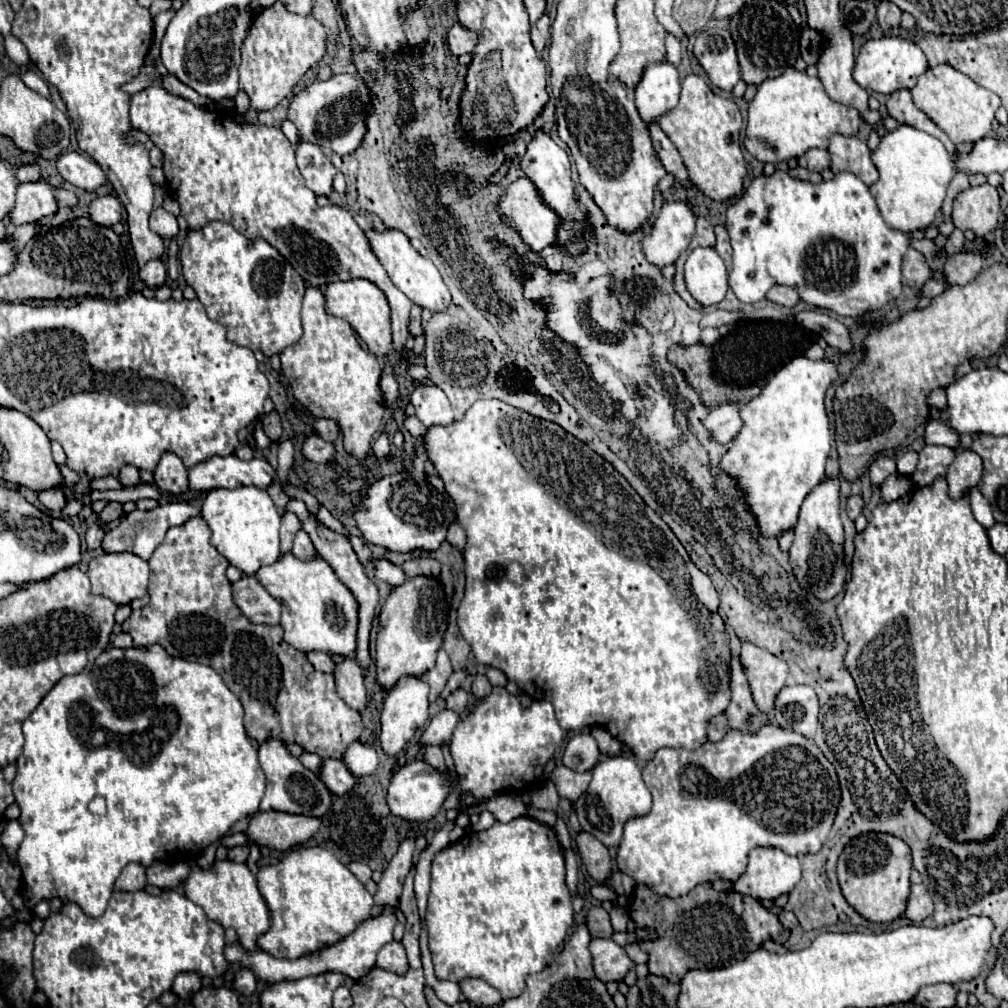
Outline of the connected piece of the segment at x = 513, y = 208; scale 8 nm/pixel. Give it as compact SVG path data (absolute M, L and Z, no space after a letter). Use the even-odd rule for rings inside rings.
M522 176L508 186L508 194L504 196L504 200L500 204L500 214L510 222L512 228L516 228L522 234L522 240L528 244L528 248L532 252L540 252L544 246L556 242L556 230L558 230L560 218L552 208L548 208L542 202L542 198L530 178Z

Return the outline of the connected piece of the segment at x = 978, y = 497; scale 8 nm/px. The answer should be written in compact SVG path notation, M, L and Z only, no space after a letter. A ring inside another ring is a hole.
M978 486L972 488L970 492L970 504L972 504L972 512L976 516L976 520L984 526L984 528L990 528L994 524L994 518L992 518L992 512L988 508L988 502L986 498L978 492Z

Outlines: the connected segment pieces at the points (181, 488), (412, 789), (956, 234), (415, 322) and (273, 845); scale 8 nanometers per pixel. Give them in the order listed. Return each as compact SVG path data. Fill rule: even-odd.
M168 452L160 458L158 468L154 472L154 484L162 492L168 492L174 496L188 492L188 470L176 454Z
M414 760L414 762L408 762L406 766L402 766L390 780L390 786L388 786L388 794L386 794L386 802L390 806L390 812L394 816L400 816L404 820L418 820L418 822L428 822L432 820L440 806L444 804L444 800L448 798L452 790L452 784L450 786L444 786L444 774L436 772L428 762L424 760Z
M954 230L950 236L948 236L948 242L946 242L946 252L948 252L948 256L954 256L954 254L958 254L960 250L962 250L962 246L964 246L964 234L960 232L960 230Z
M412 306L410 310L410 336L420 336L422 334L422 318L420 318L420 306Z
M256 812L246 834L252 842L268 846L270 850L286 852L298 844L308 842L320 828L322 818L286 814L286 812Z

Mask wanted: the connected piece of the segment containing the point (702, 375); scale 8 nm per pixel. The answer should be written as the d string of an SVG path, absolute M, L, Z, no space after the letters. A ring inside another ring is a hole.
M696 342L692 346L672 346L668 350L668 360L676 364L688 378L688 382L698 390L706 406L722 404L724 400L736 400L746 404L758 394L758 388L754 386L728 386L722 382L716 382L712 376L712 364L710 364L712 352L702 342Z

